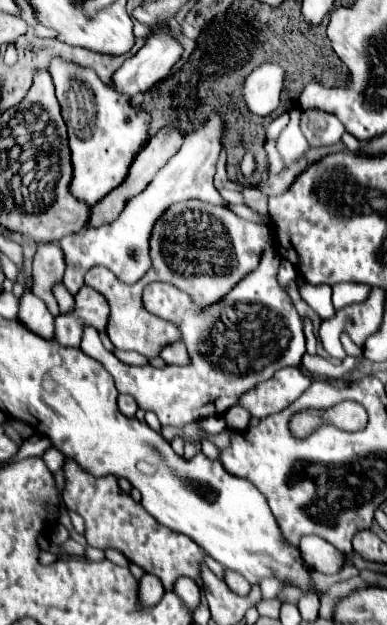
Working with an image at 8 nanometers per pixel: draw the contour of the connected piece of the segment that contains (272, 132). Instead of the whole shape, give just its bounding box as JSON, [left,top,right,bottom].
[266,113,290,139]

